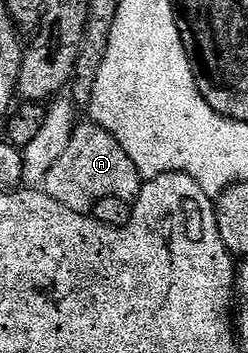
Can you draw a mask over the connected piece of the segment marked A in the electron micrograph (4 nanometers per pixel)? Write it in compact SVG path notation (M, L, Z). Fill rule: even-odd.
M80 123L72 134L70 144L47 173L42 185L45 194L59 204L66 205L74 212L85 212L85 209L92 209L88 207L94 206L96 202L106 199L121 198L128 203L135 202L143 184L137 165L122 149L122 145L112 143L110 133Z

